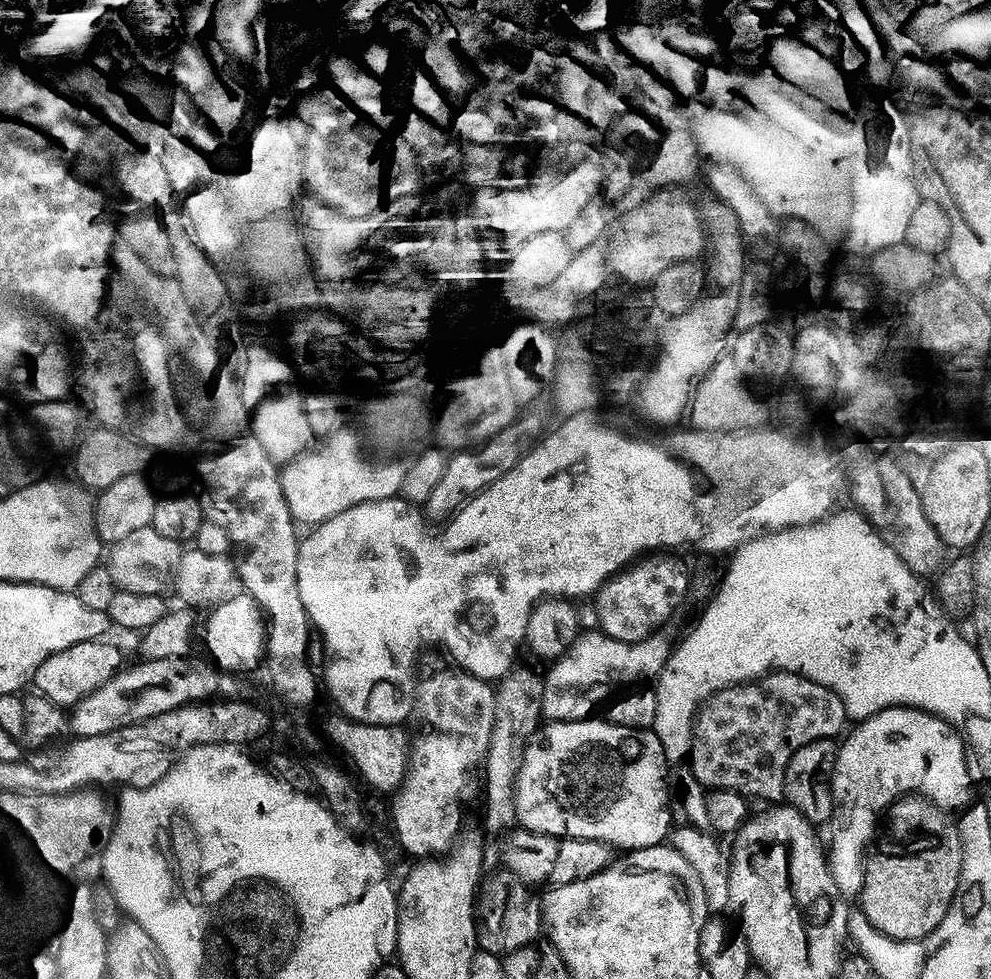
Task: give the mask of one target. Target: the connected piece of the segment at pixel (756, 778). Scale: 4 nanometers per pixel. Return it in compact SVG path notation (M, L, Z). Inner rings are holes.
M774 672L770 676L762 677L761 680L752 681L751 684L741 684L739 688L727 688L724 692L718 692L716 695L708 697L706 703L696 713L692 726L690 765L692 764L694 771L700 772L700 780L704 784L717 784L714 785L717 789L731 790L742 797L751 798L752 800L754 798L756 800L783 801L785 799L787 768L790 766L791 759L804 747L810 746L819 740L835 741L837 739L836 736L841 735L840 737L843 737L849 724L848 711L846 710L846 706L842 706L842 698L838 698L838 694L826 690L826 686L818 686L814 682L810 682L805 676L790 674L789 672Z

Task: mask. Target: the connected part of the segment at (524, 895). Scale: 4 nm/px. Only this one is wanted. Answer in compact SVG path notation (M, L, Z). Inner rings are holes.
M501 871L501 876L496 876L492 881L485 883L482 888L482 895L478 900L478 948L481 953L488 953L492 956L503 958L514 954L523 948L533 947L539 936L545 935L544 910L539 895L535 896L529 885L523 884L517 876L511 872Z

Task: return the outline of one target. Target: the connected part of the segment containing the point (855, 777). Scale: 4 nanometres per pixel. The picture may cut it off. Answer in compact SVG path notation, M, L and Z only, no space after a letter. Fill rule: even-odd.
M887 708L868 720L859 721L847 733L844 742L839 745L832 778L832 797L840 796L840 820L832 817L830 821L830 848L861 848L867 853L870 846L864 840L872 844L878 832L878 828L872 825L872 812L883 817L897 800L906 796L915 794L932 800L949 814L957 814L972 804L974 785L964 740L945 720L931 716L929 712L922 712L919 708Z

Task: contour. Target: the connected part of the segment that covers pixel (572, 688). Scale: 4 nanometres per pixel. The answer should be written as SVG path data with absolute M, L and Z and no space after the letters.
M599 630L581 635L572 651L553 663L552 673L547 673L543 715L562 724L591 720L597 715L596 708L603 709L621 690L639 685L639 680L655 681L674 651L674 640L664 635L651 636L641 644L618 642Z

